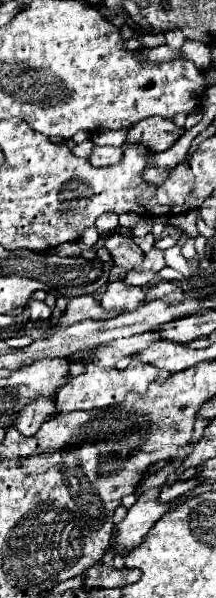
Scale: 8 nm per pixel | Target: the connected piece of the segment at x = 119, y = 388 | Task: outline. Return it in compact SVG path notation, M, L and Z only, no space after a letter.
M134 357L134 361L130 363L130 367L126 371L102 369L102 367L94 367L94 363L86 363L84 367L86 367L86 373L69 379L68 383L56 394L57 413L68 414L73 411L90 411L90 409L110 407L110 405L116 405L116 403L124 401L126 393L132 393L132 391L142 395L148 389L148 385L156 379L156 373L158 373L156 367L146 365L136 357Z

